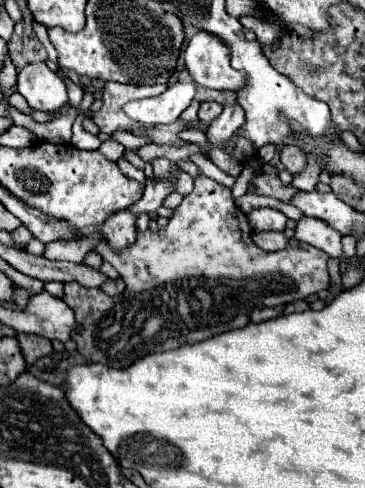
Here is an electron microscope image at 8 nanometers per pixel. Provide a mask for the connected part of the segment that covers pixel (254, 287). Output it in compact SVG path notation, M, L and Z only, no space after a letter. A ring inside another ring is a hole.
M199 175L193 179L193 191L175 207L167 227L141 231L135 243L123 251L109 247L101 239L93 251L119 269L127 287L121 299L121 295L109 297L101 289L65 283L65 291L81 295L81 305L67 293L63 297L75 311L75 321L81 329L79 335L73 335L75 343L81 341L77 351L89 363L125 369L149 353L177 349L185 343L199 343L213 335L241 329L249 323L255 307L281 307L329 289L327 255L323 251L293 237L285 249L269 253L253 243L251 233L253 229L241 211L237 225L237 205L231 189ZM95 305L107 307L97 311Z

